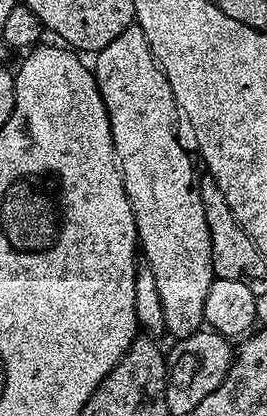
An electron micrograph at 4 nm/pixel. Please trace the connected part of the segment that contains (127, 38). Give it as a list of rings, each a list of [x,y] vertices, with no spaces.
[[[132,24],[105,48],[94,55],[93,73],[95,83],[101,92],[101,100],[109,116],[109,128],[113,136],[113,148],[123,174],[123,183],[129,204],[135,217],[135,233],[142,257],[153,268],[157,279],[157,292],[161,295],[161,309],[165,311],[166,333],[178,340],[193,336],[204,329],[205,296],[215,279],[213,272],[213,252],[209,240],[209,224],[205,224],[205,204],[199,191],[200,175],[195,174],[195,166],[187,155],[185,147],[179,143],[179,130],[175,121],[180,121],[181,111],[175,104],[173,88],[163,75],[163,69],[145,40],[145,32],[138,24]]]

